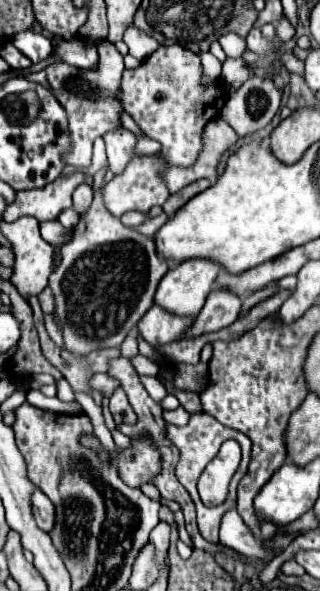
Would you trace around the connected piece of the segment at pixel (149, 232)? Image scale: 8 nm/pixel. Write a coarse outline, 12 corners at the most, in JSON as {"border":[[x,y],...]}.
{"border":[[151,217],[145,223],[131,227],[141,235],[153,237],[169,217]]}

